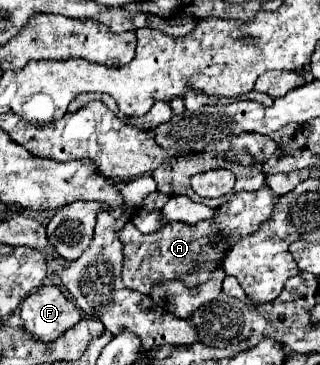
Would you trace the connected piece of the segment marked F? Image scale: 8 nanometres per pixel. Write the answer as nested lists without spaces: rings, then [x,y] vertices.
[[[44,285],[36,293],[28,295],[24,299],[24,303],[20,305],[20,317],[24,321],[24,329],[32,335],[32,339],[42,341],[42,343],[50,343],[50,341],[58,339],[62,333],[72,329],[72,325],[76,325],[82,319],[74,301],[64,297],[62,291],[54,285]]]

